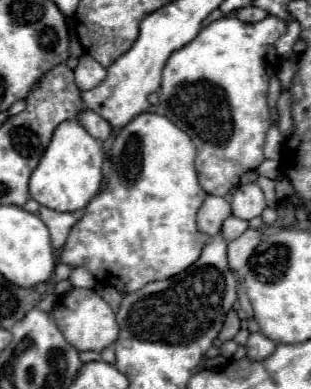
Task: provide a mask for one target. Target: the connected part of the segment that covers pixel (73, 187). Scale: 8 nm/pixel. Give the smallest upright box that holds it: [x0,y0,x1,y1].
[29,121,103,213]

